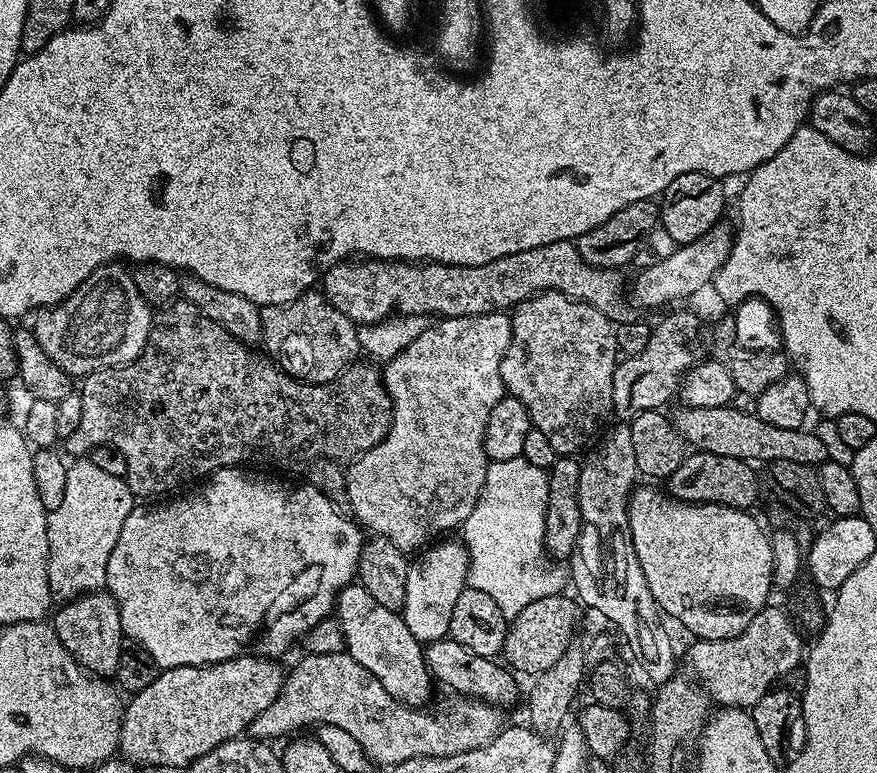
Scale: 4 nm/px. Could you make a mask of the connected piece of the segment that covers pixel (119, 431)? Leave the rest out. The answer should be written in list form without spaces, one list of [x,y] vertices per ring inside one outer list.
[[[177,298],[163,309],[164,312],[155,317],[152,322],[152,329],[148,335],[146,346],[141,350],[137,360],[130,364],[118,368],[103,368],[100,372],[92,372],[83,377],[81,386],[78,388],[80,405],[82,406],[82,418],[78,418],[78,430],[74,434],[63,437],[62,448],[69,457],[84,458],[87,457],[96,448],[113,448],[126,458],[128,467],[127,482],[132,491],[133,497],[148,496],[144,498],[160,498],[167,488],[176,488],[179,484],[188,484],[191,480],[195,482],[203,481],[205,478],[217,472],[219,468],[235,468],[237,466],[253,465],[264,466],[260,464],[273,464],[276,468],[281,468],[284,472],[293,472],[293,477],[301,481],[313,484],[320,488],[334,503],[338,506],[347,505],[348,493],[346,491],[346,469],[357,456],[368,452],[374,446],[378,446],[386,438],[388,428],[392,424],[392,400],[384,388],[384,378],[379,367],[375,368],[375,363],[363,364],[357,362],[349,366],[345,372],[338,378],[334,378],[325,384],[305,384],[302,380],[295,380],[288,375],[283,367],[271,364],[264,356],[251,356],[249,345],[243,340],[237,340],[218,322],[210,322],[190,301]]]

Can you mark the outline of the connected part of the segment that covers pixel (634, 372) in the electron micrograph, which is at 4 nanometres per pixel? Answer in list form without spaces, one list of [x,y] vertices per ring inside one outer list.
[[[672,312],[669,316],[664,316],[660,321],[655,322],[650,334],[646,350],[639,351],[633,356],[624,356],[617,363],[613,374],[613,413],[620,415],[619,419],[624,422],[631,422],[636,416],[644,411],[654,411],[663,409],[664,403],[671,396],[677,395],[680,382],[684,378],[684,373],[689,372],[696,364],[700,363],[705,355],[703,348],[704,340],[700,337],[700,320],[692,312]]]

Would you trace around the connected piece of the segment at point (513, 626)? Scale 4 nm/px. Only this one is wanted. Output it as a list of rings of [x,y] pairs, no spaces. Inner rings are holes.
[[[561,594],[538,598],[538,602],[530,602],[530,606],[511,617],[502,653],[509,669],[517,673],[525,672],[528,678],[535,678],[541,672],[550,670],[550,666],[554,666],[554,662],[558,662],[558,658],[566,654],[568,647],[574,643],[575,636],[572,635],[576,632],[576,619],[582,612],[581,605],[569,596]]]

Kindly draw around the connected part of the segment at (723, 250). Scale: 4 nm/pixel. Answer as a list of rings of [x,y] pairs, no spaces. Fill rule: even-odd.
[[[717,226],[694,242],[673,247],[669,256],[659,257],[655,261],[657,264],[652,264],[637,274],[636,281],[630,284],[631,299],[641,309],[656,308],[671,300],[684,300],[687,296],[702,291],[707,284],[709,287],[715,281],[718,270],[728,261],[733,239],[733,233],[729,229],[727,232],[724,226]]]

